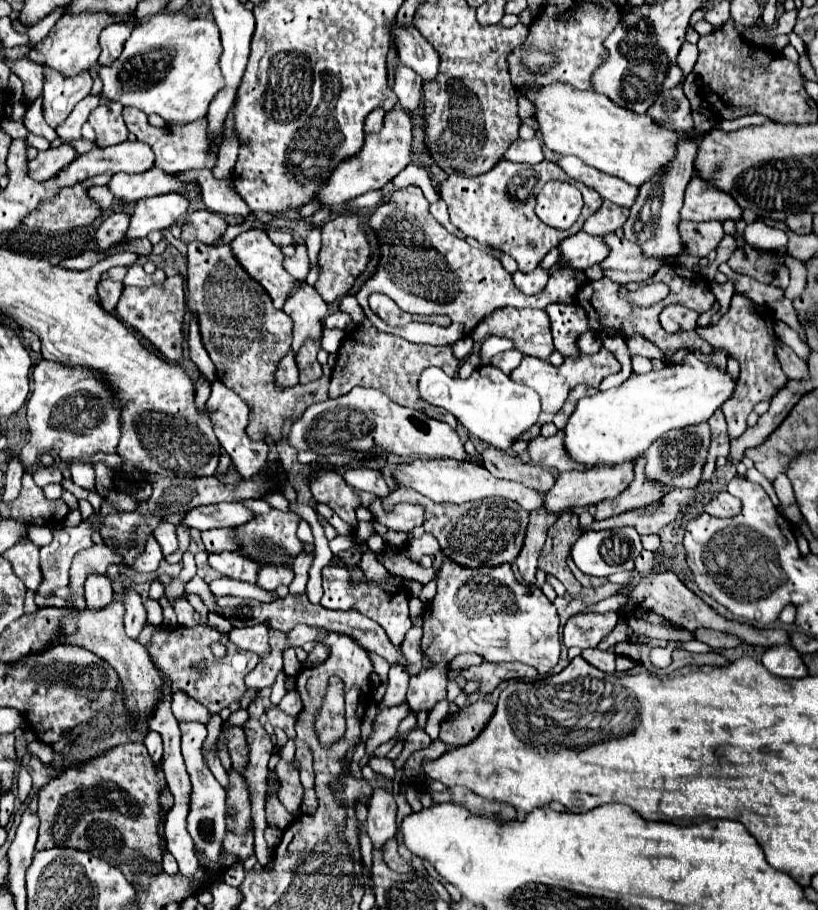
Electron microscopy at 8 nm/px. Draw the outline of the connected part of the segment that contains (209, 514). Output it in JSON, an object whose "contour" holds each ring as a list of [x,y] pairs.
{"contour":[[[220,503],[220,505],[204,505],[194,507],[188,513],[184,513],[182,525],[188,529],[214,529],[214,527],[232,527],[242,525],[248,521],[248,517],[254,517],[254,513],[240,503]]]}

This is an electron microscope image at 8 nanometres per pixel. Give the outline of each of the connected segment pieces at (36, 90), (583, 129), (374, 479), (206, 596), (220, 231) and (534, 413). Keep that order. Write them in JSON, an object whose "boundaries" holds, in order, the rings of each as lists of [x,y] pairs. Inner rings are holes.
{"boundaries":[[[[26,57],[18,59],[16,63],[10,63],[6,59],[8,67],[22,79],[24,83],[24,97],[28,103],[34,103],[40,95],[42,95],[42,89],[44,89],[44,67],[28,61]]],[[[552,83],[546,87],[524,85],[520,93],[528,101],[532,101],[538,135],[550,151],[556,151],[560,155],[576,155],[586,165],[602,173],[620,177],[634,187],[640,187],[648,177],[652,177],[652,173],[662,169],[666,161],[672,161],[678,135],[690,133],[696,139],[700,137],[700,133],[696,133],[694,129],[676,133],[658,127],[646,113],[632,113],[630,109],[616,105],[602,93],[578,91],[568,83]]],[[[358,467],[358,469],[346,469],[344,471],[344,481],[358,489],[358,491],[368,491],[368,493],[374,493],[376,497],[386,497],[390,493],[388,485],[384,483],[382,479],[382,473],[380,471],[374,471],[374,469],[368,469],[368,467]]],[[[194,576],[186,585],[185,593],[194,593],[200,596],[204,604],[207,606],[210,612],[214,611],[216,604],[214,603],[213,595],[211,594],[208,584],[199,576]]],[[[194,211],[186,215],[182,225],[182,241],[204,241],[206,245],[214,245],[224,237],[228,223],[222,215],[212,211]]],[[[480,365],[466,381],[458,377],[448,377],[442,369],[428,367],[420,375],[418,391],[424,401],[450,411],[458,421],[462,421],[470,435],[502,451],[508,449],[520,433],[528,431],[540,415],[538,393],[534,389],[528,389],[528,385],[514,383],[494,365]]]]}

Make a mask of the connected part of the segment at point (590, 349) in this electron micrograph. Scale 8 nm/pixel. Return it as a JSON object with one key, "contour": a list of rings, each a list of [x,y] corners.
{"contour":[[[592,330],[582,333],[578,338],[578,348],[583,354],[594,354],[597,353],[602,347],[602,340],[597,332]]]}

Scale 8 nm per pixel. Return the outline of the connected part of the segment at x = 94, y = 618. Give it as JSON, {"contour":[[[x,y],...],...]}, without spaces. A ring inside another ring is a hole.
{"contour":[[[112,601],[106,609],[100,609],[100,611],[84,609],[84,613],[76,611],[74,615],[78,619],[78,629],[74,633],[70,633],[68,637],[64,637],[66,643],[84,647],[84,649],[96,653],[98,657],[102,657],[104,661],[108,661],[110,665],[114,665],[114,669],[120,673],[120,681],[124,685],[126,707],[136,715],[150,717],[152,693],[160,687],[160,677],[158,677],[158,669],[154,667],[154,661],[152,661],[148,649],[142,643],[132,641],[124,633],[124,623],[122,623],[124,603],[122,601]]]}

